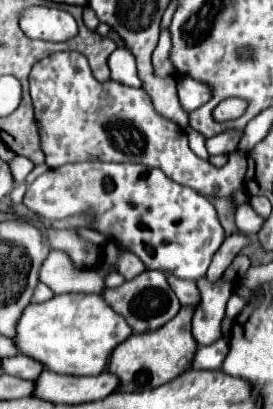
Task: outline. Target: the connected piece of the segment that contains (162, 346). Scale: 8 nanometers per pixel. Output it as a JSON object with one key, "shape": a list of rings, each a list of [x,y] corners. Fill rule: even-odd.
{"shape":[[[182,308],[176,318],[154,332],[132,334],[124,340],[110,358],[108,372],[114,372],[120,378],[118,392],[142,392],[168,384],[188,368],[192,368],[196,354],[196,338],[192,336],[192,308]]]}

